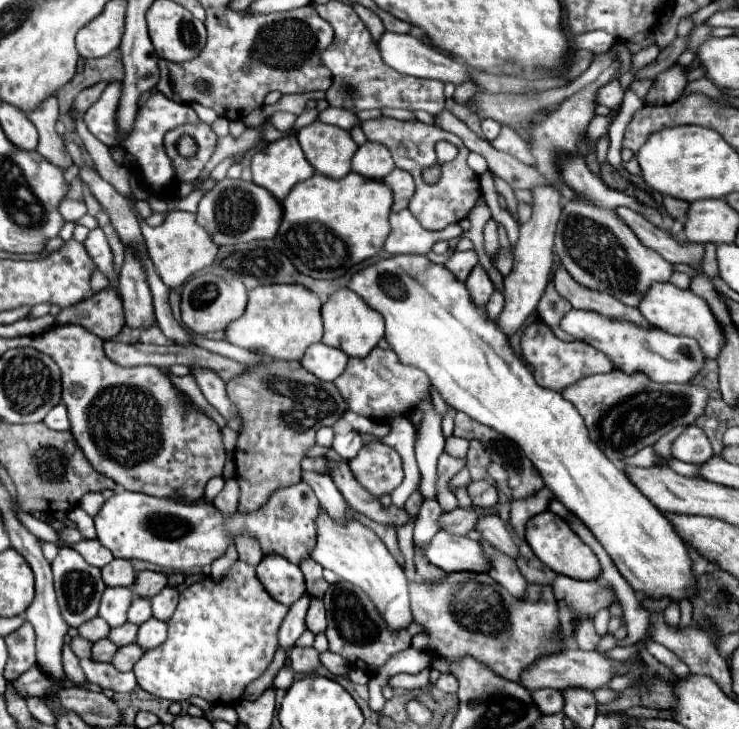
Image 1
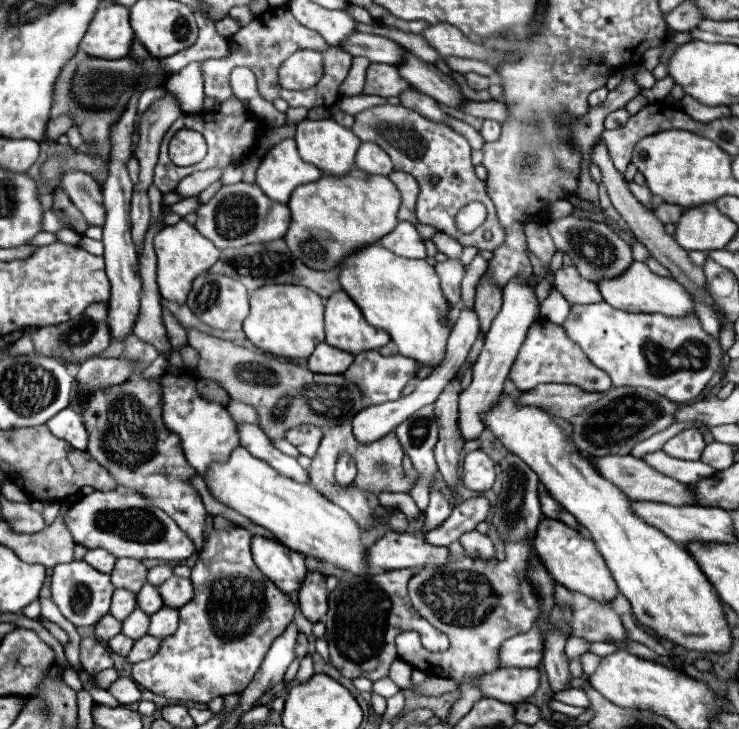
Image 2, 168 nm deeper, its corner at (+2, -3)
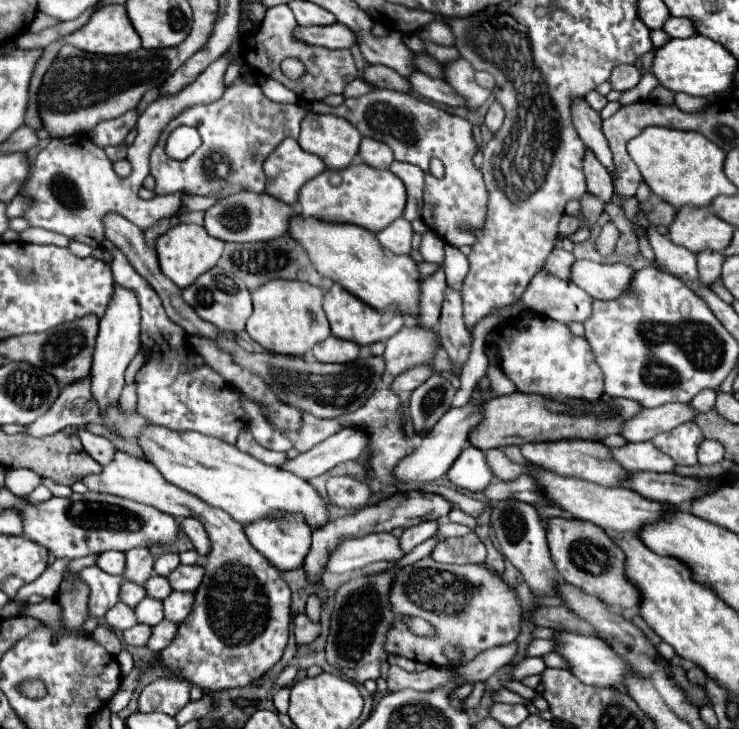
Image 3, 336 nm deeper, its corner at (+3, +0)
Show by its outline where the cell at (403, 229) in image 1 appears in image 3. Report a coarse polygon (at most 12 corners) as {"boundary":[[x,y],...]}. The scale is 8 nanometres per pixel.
{"boundary":[[398,217],[376,233],[392,253],[410,253],[412,225]]}

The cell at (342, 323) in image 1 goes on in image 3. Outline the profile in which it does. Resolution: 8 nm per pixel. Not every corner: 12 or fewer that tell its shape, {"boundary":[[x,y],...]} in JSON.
{"boundary":[[336,283],[324,295],[332,335],[372,345],[404,327]]}

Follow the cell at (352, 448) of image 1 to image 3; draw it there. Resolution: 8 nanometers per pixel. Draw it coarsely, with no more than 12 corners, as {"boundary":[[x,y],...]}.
{"boundary":[[350,477],[328,481],[332,505],[358,511],[368,505],[370,487]]}

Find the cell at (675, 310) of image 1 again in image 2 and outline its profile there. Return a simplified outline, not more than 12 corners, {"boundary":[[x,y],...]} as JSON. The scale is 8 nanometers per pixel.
{"boundary":[[633,262],[625,276],[601,280],[607,304],[625,312],[695,314],[677,280]]}

